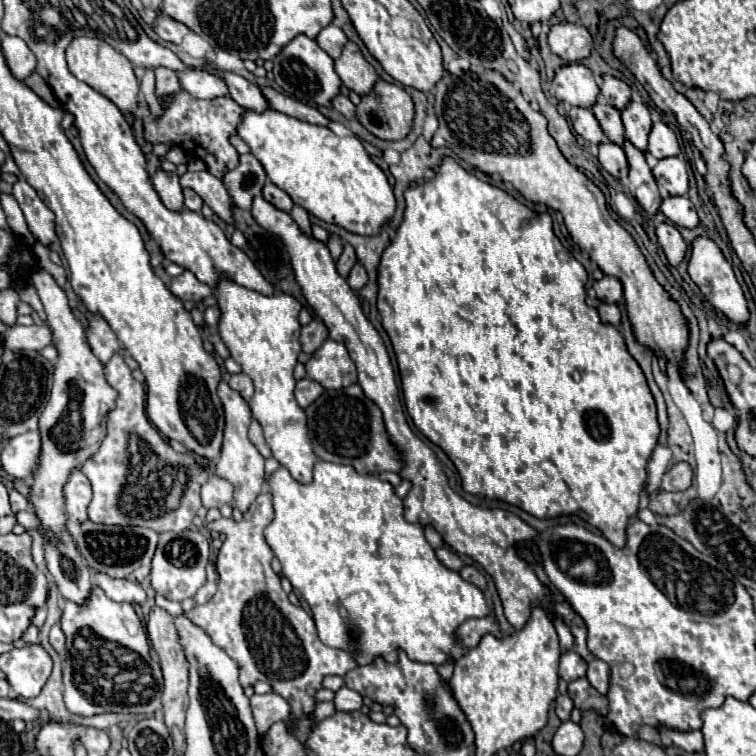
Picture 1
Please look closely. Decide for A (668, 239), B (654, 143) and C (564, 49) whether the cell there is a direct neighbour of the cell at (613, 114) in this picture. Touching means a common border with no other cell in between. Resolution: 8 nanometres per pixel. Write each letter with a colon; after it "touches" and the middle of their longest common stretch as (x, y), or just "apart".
A: apart
B: apart
C: apart

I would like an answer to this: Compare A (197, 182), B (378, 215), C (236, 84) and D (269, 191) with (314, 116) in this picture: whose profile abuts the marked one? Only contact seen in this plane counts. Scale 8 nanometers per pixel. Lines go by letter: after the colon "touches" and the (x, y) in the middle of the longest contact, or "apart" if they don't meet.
A: apart
B: touches (297, 118)
C: touches (265, 97)
D: apart

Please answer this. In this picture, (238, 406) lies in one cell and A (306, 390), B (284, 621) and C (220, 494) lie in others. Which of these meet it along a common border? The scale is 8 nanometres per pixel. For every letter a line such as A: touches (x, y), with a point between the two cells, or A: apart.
A: apart
B: touches (254, 500)
C: touches (229, 482)

